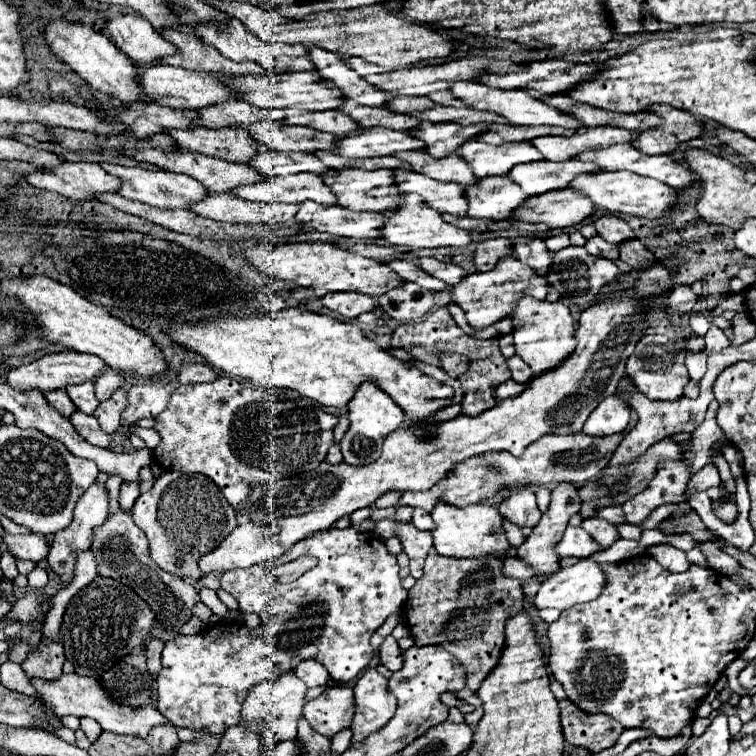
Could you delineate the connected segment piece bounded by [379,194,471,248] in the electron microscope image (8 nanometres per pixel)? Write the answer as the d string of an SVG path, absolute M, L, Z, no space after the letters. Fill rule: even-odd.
M407 194L407 202L403 202L395 212L383 212L385 224L379 228L381 238L389 244L409 246L409 248L435 248L435 246L467 246L471 242L469 232L455 228L447 222L443 222L441 214L427 204L417 194Z

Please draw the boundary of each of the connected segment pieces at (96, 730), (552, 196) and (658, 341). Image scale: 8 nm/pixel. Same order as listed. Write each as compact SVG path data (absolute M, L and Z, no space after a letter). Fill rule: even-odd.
M81 718L81 730L87 734L89 742L95 742L99 738L99 734L103 732L101 726L95 720L91 720L91 718Z
M559 190L547 192L543 196L527 198L527 204L515 212L513 220L523 222L543 222L549 228L565 228L583 222L595 210L593 202L585 194Z
M645 334L635 346L635 354L627 360L627 376L649 400L675 400L683 396L683 388L689 382L683 360L683 350L679 350L667 336Z

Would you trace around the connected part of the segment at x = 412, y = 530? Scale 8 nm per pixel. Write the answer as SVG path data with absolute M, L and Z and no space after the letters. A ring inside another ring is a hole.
M379 520L375 526L375 534L385 540L385 538L399 538L403 544L403 552L409 556L411 564L411 576L421 578L423 574L423 562L433 548L433 540L429 532L417 530L411 522L395 522L395 520Z

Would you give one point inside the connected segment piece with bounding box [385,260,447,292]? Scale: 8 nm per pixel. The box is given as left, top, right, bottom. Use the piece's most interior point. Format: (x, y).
(406, 270)

